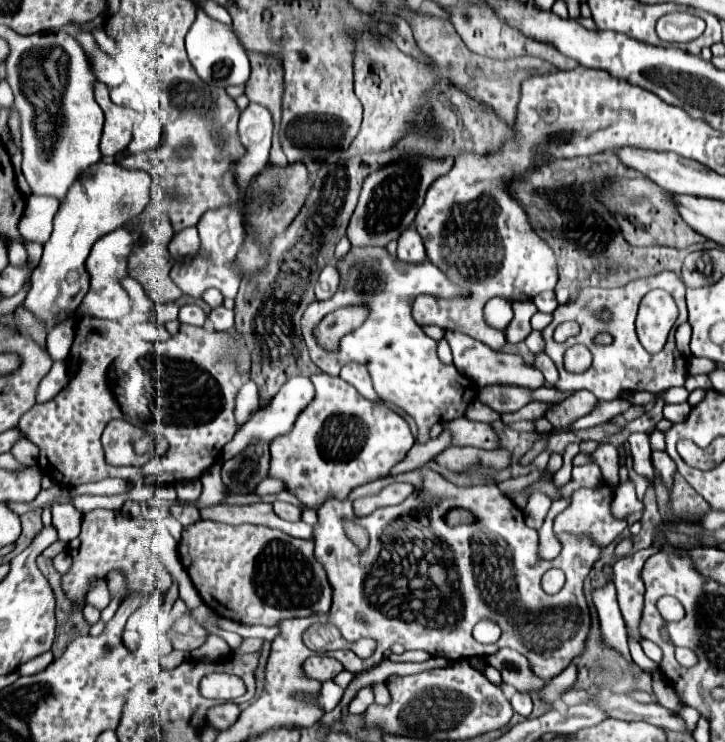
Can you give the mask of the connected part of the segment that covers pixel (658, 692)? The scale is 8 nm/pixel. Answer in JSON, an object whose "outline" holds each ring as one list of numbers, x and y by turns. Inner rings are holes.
{"outline":[[653,681,653,695,657,699,659,705,663,705,669,711,679,711,679,699,675,697,675,693,671,693,671,689,667,689,665,681]]}

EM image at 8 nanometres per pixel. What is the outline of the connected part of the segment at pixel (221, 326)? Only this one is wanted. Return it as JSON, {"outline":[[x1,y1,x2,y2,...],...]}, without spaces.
{"outline":[[219,305,209,313,209,321,213,323,215,331,229,331,233,329,233,311]]}

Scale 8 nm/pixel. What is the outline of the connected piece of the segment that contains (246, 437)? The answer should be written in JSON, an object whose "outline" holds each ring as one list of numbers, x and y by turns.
{"outline":[[303,375,291,377,291,379,279,389,279,393,271,399,269,407,267,407,267,409,259,409,259,411,235,433,233,441,229,441,229,443,223,447,221,459,227,461,227,459,231,459,231,457,243,453,243,451,245,451,249,445,253,445,255,441,271,441,271,439,283,435,283,431,291,429,295,417,301,413,301,409,303,409,311,399,313,399,313,385,311,385,311,381,309,381,307,377,303,377]]}

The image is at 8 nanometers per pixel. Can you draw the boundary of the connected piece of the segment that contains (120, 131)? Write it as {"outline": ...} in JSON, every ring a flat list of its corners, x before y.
{"outline":[[95,81,95,101,105,113,105,129,101,137,101,153,117,155,127,149,133,135,133,119,137,113,127,107,119,107,109,99,109,87,101,81]]}

